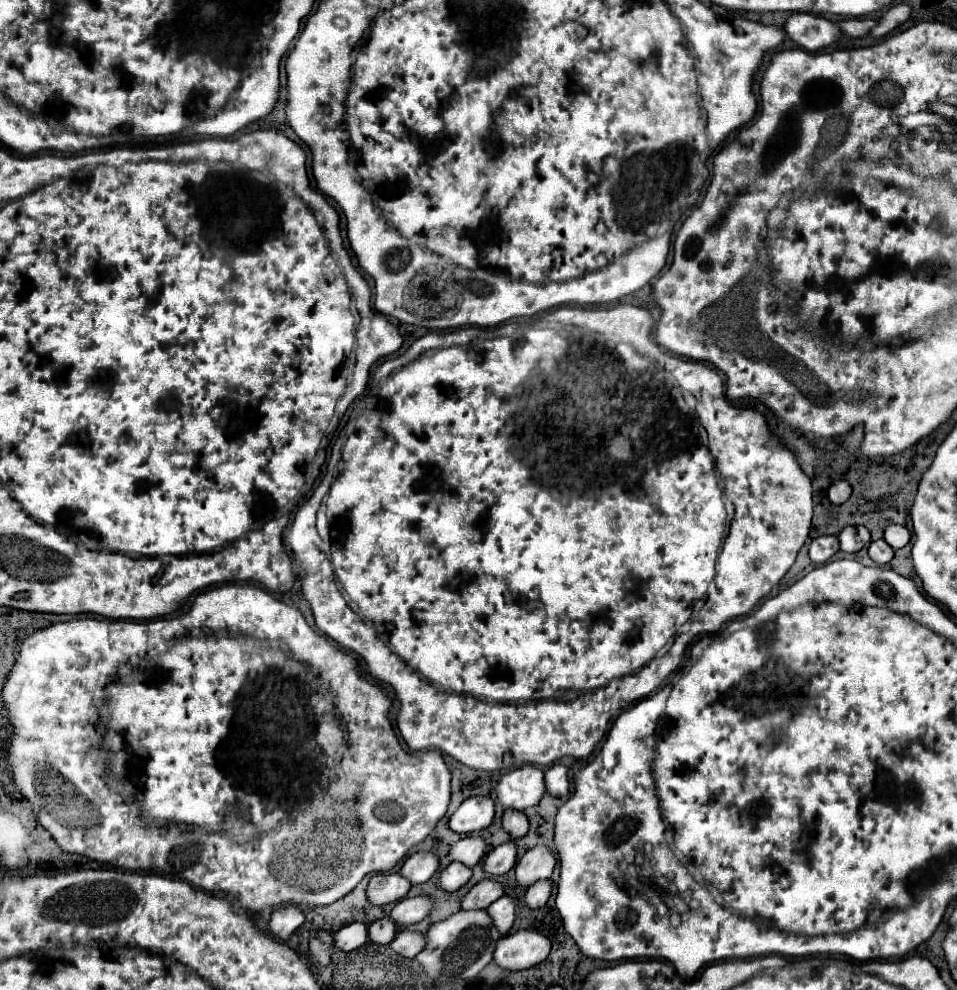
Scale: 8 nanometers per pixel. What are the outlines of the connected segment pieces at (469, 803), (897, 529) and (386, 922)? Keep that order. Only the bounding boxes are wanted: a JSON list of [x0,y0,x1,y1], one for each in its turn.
[[449,797,493,833],[883,525,911,549],[369,917,397,945]]

